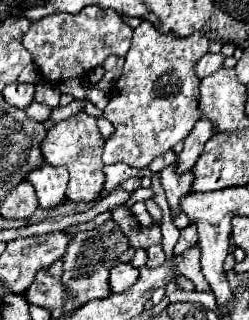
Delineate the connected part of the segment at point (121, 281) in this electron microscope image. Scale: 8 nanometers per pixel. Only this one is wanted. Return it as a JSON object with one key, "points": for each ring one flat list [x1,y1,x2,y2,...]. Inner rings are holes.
{"points":[[119,263,111,267,109,285,113,293,123,293,137,281,137,277,139,277,139,269,135,269,131,263]]}

